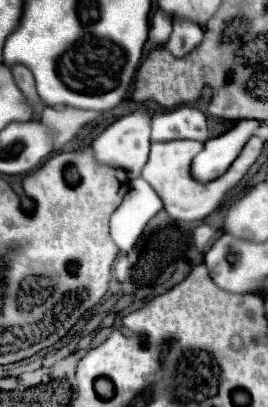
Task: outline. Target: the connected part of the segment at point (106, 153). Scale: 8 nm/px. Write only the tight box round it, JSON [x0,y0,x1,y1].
[91,111,149,175]

